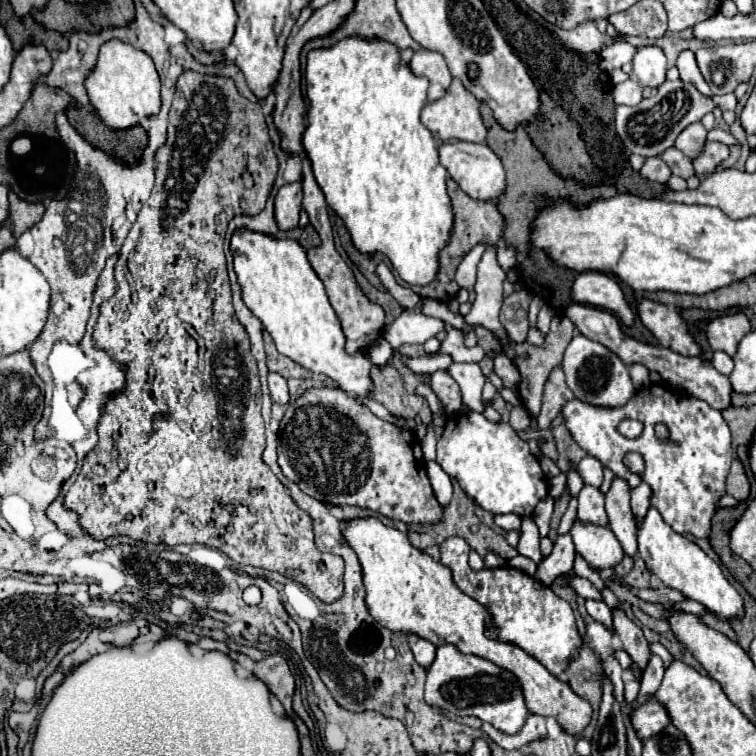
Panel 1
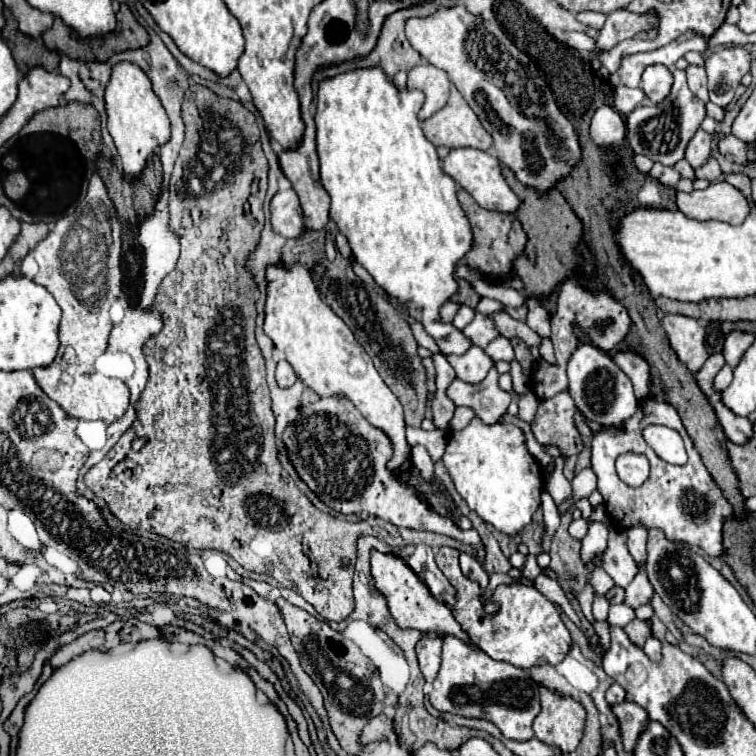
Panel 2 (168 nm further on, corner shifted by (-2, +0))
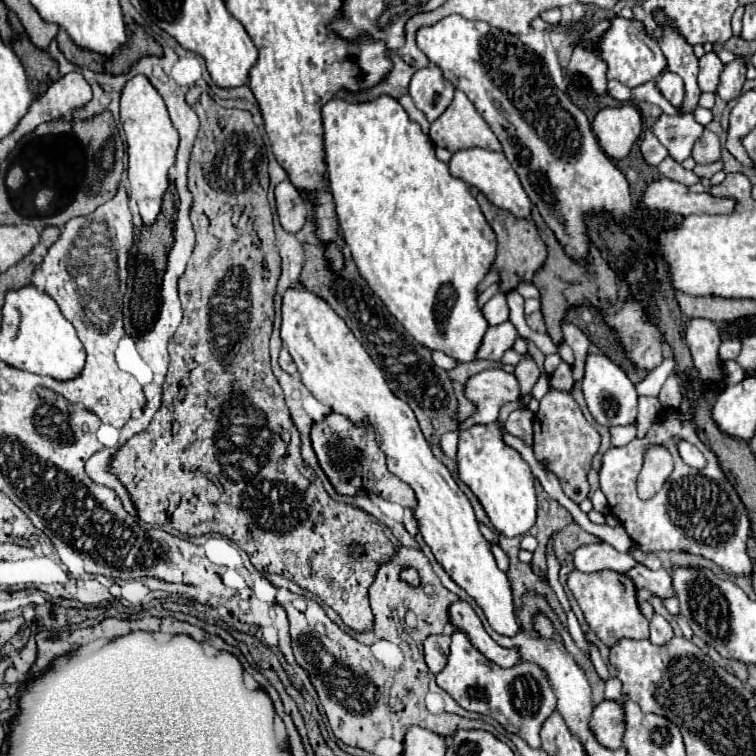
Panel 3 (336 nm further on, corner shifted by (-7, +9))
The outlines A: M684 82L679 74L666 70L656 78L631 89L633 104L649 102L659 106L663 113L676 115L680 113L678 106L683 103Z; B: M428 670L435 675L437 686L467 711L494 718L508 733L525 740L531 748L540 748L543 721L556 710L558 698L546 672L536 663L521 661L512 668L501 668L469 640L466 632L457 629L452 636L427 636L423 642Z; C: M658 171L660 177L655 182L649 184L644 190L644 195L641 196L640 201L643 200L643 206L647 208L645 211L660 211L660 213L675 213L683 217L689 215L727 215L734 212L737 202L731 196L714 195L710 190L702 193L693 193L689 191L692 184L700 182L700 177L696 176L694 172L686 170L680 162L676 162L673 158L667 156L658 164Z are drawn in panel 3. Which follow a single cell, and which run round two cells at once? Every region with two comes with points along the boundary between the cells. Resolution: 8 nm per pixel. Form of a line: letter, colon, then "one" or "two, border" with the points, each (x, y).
A: two, border (656, 81), (655, 84), (658, 91), (677, 107)
B: two, border (450, 636), (446, 663), (436, 675)
C: two, border (660, 177), (664, 176), (674, 179), (688, 187)

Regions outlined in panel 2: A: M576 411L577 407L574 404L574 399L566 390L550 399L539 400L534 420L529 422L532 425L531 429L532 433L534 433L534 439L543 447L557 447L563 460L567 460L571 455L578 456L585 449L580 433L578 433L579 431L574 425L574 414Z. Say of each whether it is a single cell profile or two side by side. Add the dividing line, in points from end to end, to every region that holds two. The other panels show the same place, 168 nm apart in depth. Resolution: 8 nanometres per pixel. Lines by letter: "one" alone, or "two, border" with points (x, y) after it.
A: one

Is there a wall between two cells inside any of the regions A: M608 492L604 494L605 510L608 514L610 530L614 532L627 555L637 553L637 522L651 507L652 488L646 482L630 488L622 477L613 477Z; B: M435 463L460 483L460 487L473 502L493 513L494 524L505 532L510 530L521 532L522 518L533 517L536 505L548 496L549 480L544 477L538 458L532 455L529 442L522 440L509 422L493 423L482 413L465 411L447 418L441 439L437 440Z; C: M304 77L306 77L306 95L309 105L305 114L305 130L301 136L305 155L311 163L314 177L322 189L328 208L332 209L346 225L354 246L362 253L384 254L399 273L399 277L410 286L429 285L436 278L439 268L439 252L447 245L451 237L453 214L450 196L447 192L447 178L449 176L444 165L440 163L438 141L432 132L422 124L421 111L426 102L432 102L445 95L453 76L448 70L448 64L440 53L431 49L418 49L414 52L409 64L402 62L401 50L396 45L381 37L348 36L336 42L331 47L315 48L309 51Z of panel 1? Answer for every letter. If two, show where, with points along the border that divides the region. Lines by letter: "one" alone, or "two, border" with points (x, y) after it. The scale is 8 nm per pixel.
A: two, border (631, 488), (630, 510), (636, 522)
B: two, border (493, 515), (513, 512), (521, 518)
C: two, border (409, 64), (409, 68), (416, 75), (423, 75), (428, 81), (427, 101)

